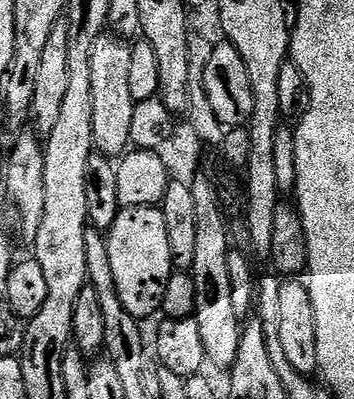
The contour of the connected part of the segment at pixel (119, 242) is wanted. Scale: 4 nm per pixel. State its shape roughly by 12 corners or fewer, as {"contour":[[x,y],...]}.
{"contour":[[161,207],[122,208],[106,236],[135,318],[162,307],[175,271]]}

